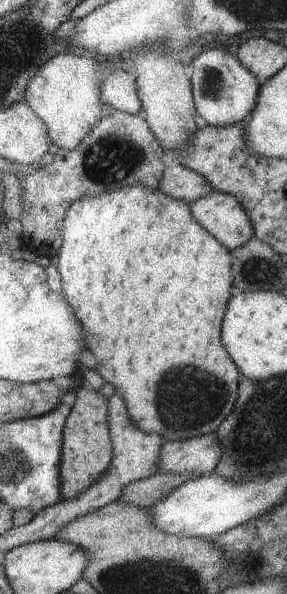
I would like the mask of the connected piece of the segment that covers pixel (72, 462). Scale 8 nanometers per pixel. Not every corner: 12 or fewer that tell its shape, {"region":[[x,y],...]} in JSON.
{"region":[[81,388],[64,428],[63,498],[112,466],[110,400]]}

